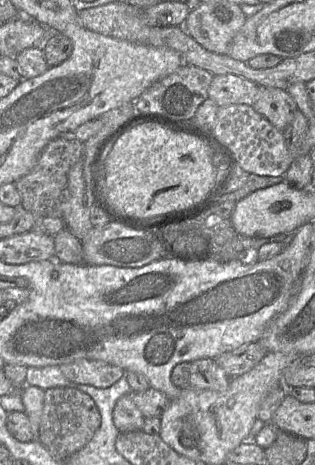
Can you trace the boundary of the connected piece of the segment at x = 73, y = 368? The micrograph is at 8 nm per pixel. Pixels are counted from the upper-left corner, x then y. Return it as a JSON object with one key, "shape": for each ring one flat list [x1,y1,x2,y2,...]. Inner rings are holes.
{"shape":[[79,359,59,368,68,380,97,388,108,388,125,375,125,370,118,366,89,359]]}

